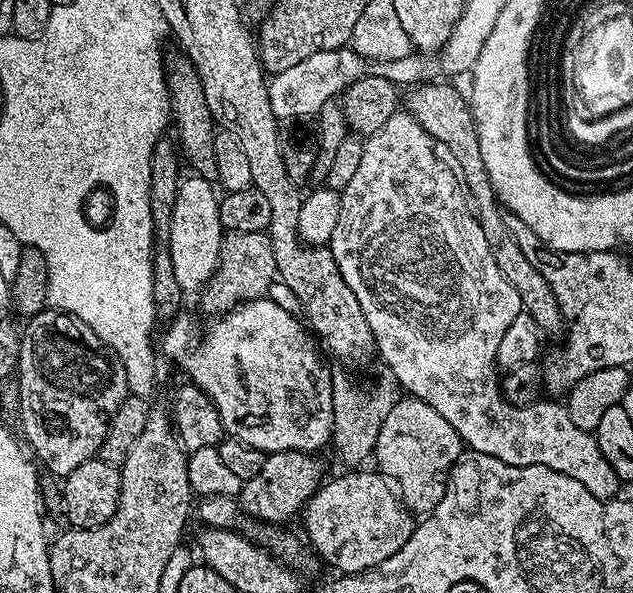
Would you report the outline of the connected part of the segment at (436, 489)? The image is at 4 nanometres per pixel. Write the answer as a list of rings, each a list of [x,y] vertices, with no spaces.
[[[406,395],[394,404],[392,411],[388,411],[378,432],[373,460],[378,461],[377,468],[396,486],[403,505],[411,513],[429,515],[438,506],[440,499],[444,499],[446,483],[450,480],[450,469],[457,463],[458,456],[462,452],[464,452],[462,440],[452,427],[452,423],[448,423],[448,419],[444,419],[444,415],[440,415],[440,411],[436,411],[428,403],[424,403],[418,397]]]

